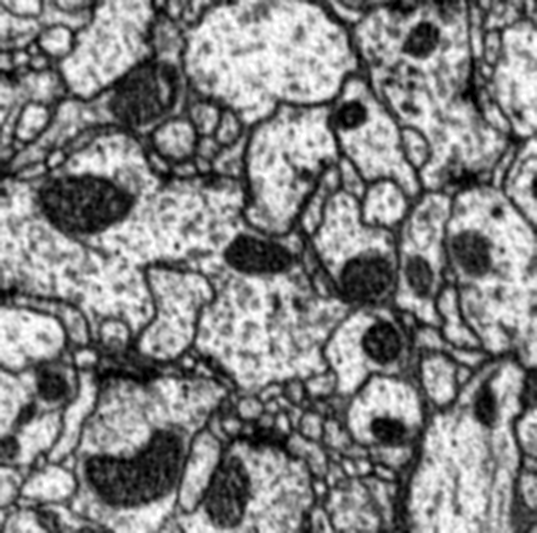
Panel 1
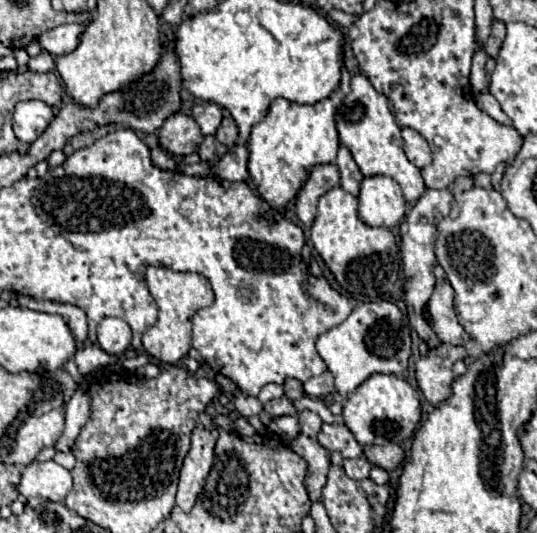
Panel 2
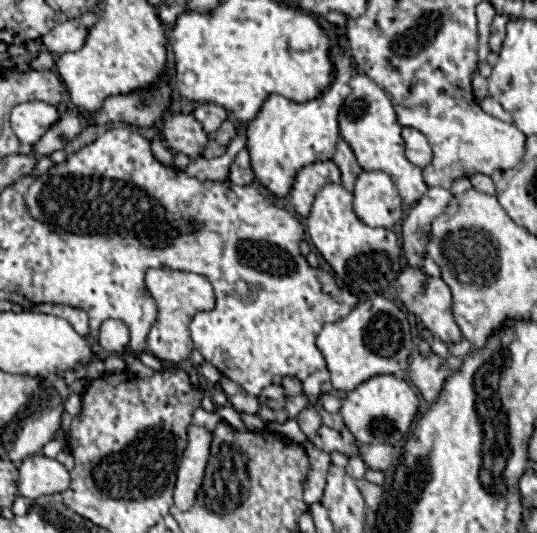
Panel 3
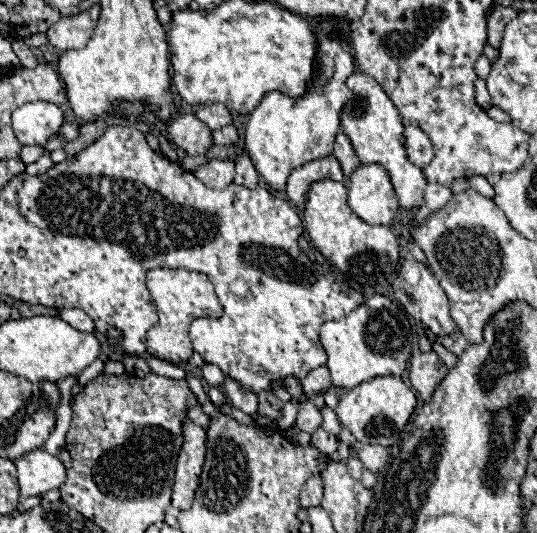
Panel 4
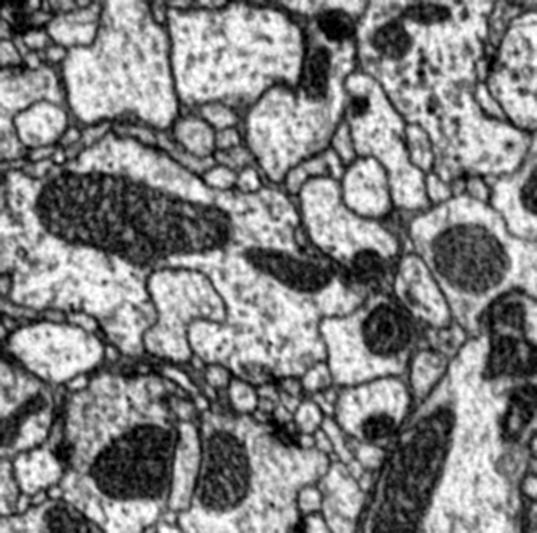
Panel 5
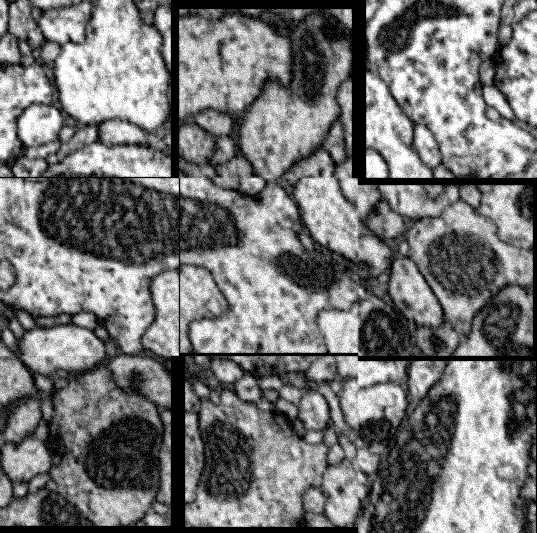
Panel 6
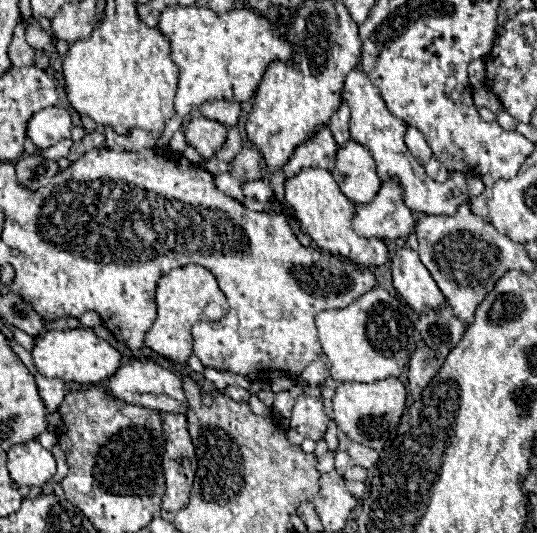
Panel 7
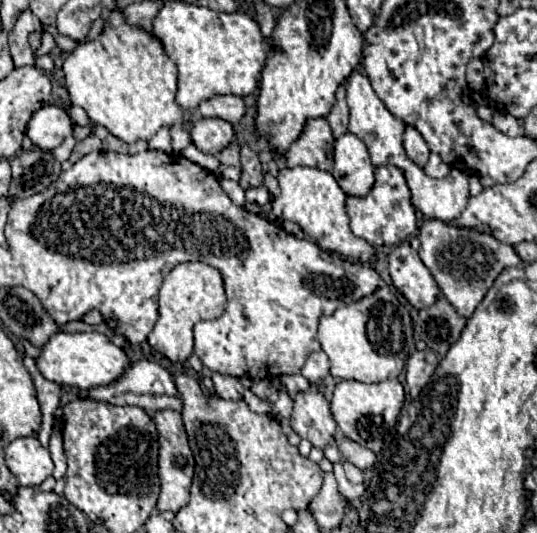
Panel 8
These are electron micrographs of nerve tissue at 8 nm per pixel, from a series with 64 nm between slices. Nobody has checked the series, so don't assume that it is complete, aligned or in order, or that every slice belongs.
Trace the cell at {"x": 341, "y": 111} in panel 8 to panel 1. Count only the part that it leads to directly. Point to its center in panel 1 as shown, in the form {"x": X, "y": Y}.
{"x": 351, "y": 182}

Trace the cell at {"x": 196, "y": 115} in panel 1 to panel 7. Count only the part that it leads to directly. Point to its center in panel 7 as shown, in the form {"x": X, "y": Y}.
{"x": 227, "y": 113}

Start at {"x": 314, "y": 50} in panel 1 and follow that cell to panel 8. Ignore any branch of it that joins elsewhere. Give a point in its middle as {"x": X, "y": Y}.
{"x": 216, "y": 54}

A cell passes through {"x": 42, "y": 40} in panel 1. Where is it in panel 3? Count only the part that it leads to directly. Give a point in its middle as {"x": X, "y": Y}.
{"x": 66, "y": 38}

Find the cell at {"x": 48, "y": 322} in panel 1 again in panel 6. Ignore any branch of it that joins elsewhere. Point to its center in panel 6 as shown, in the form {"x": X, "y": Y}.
{"x": 65, "y": 352}

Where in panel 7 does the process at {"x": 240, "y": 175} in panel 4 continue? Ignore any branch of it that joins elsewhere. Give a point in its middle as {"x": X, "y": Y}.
{"x": 257, "y": 189}

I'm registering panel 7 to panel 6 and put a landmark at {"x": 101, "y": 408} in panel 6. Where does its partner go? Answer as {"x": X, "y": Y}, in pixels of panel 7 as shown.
{"x": 109, "y": 415}

